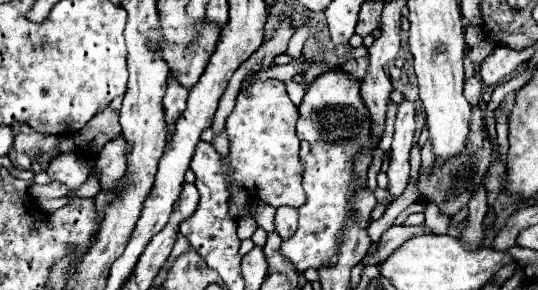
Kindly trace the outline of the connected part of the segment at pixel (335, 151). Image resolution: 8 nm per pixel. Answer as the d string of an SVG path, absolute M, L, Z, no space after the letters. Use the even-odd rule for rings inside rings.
M324 72L320 74L312 86L306 90L302 104L298 106L298 124L296 124L296 134L300 138L300 160L304 164L304 190L306 190L306 204L298 208L300 220L298 220L298 230L292 238L282 242L280 252L296 264L300 272L308 268L320 268L322 264L334 264L336 258L336 242L340 240L340 232L344 226L344 220L348 216L348 196L350 188L354 188L354 176L352 176L352 160L354 156L364 150L370 140L370 116L366 112L366 106L360 98L360 82L346 72Z

